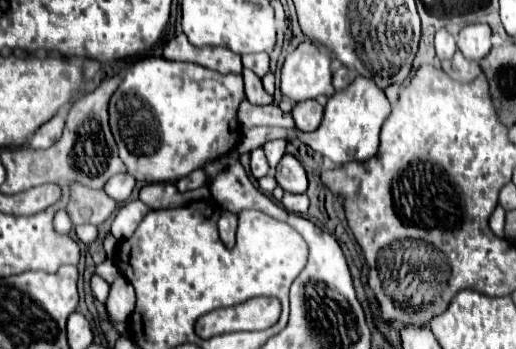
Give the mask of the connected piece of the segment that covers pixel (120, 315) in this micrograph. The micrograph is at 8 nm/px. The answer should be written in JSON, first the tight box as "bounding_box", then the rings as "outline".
{"bounding_box":[105,277,135,323],"outline":[[[117,277],[111,283],[111,291],[109,291],[105,307],[107,307],[107,315],[113,323],[127,321],[135,309],[133,285],[129,281],[125,281],[123,277]]]}

